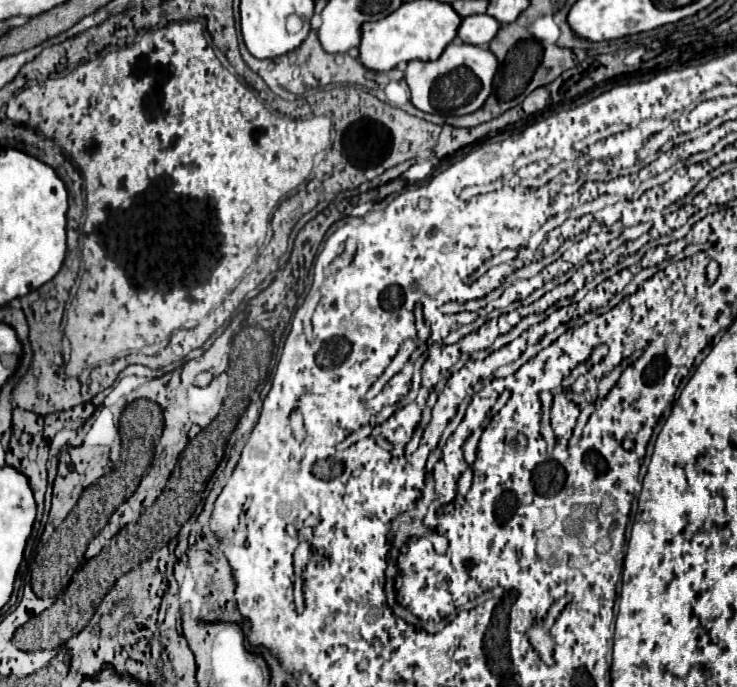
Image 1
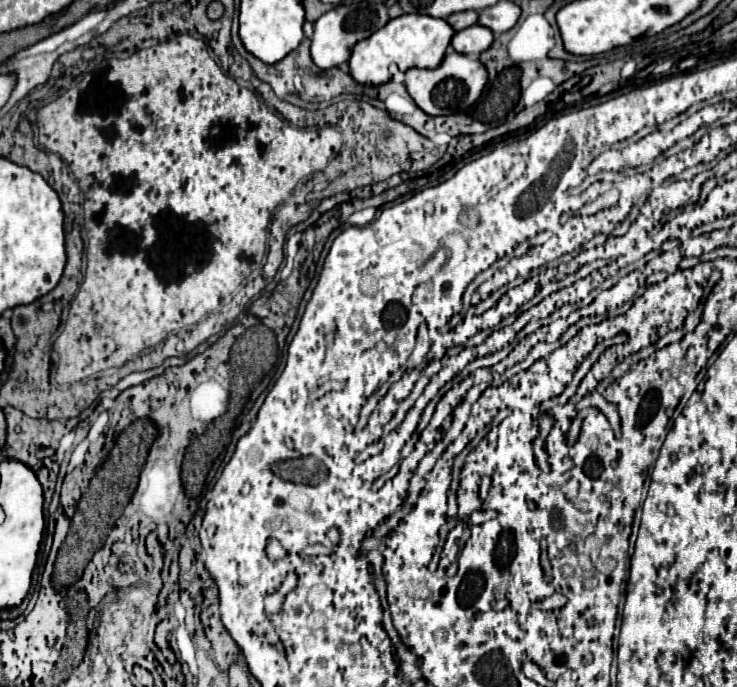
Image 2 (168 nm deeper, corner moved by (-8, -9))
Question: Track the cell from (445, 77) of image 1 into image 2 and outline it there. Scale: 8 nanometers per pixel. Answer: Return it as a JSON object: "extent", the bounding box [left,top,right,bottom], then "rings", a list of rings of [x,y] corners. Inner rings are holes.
{"extent":[404,49,486,115],"rings":[[[450,49],[436,69],[408,69],[404,85],[414,103],[428,115],[464,113],[480,99],[486,85],[486,69],[482,69],[479,58],[480,55],[462,55]]]}

